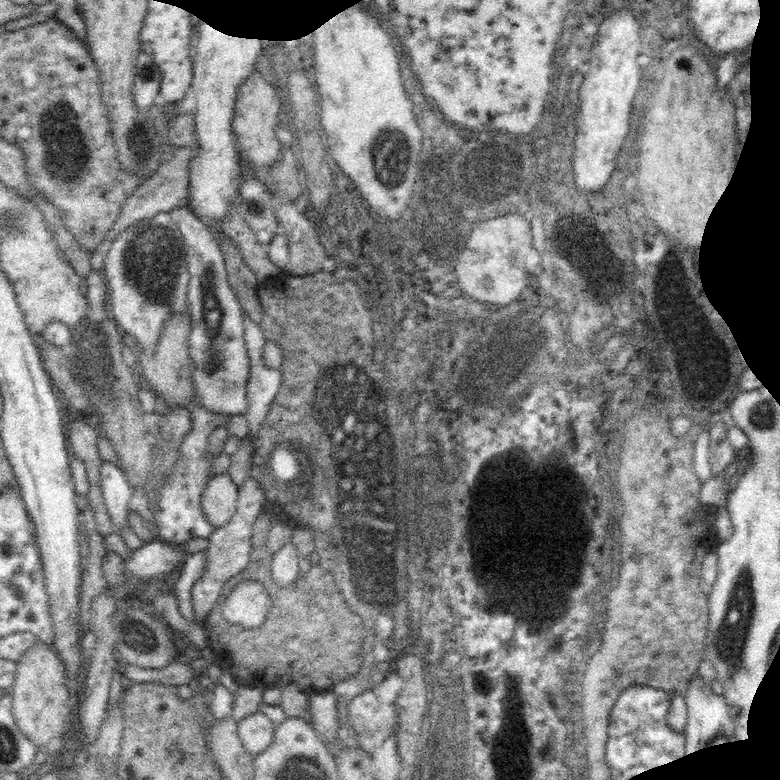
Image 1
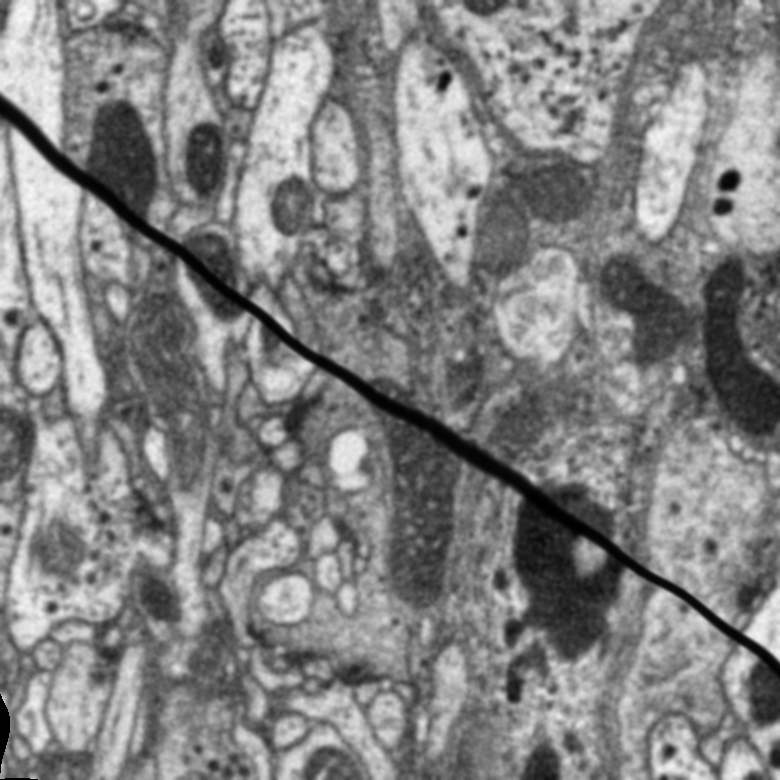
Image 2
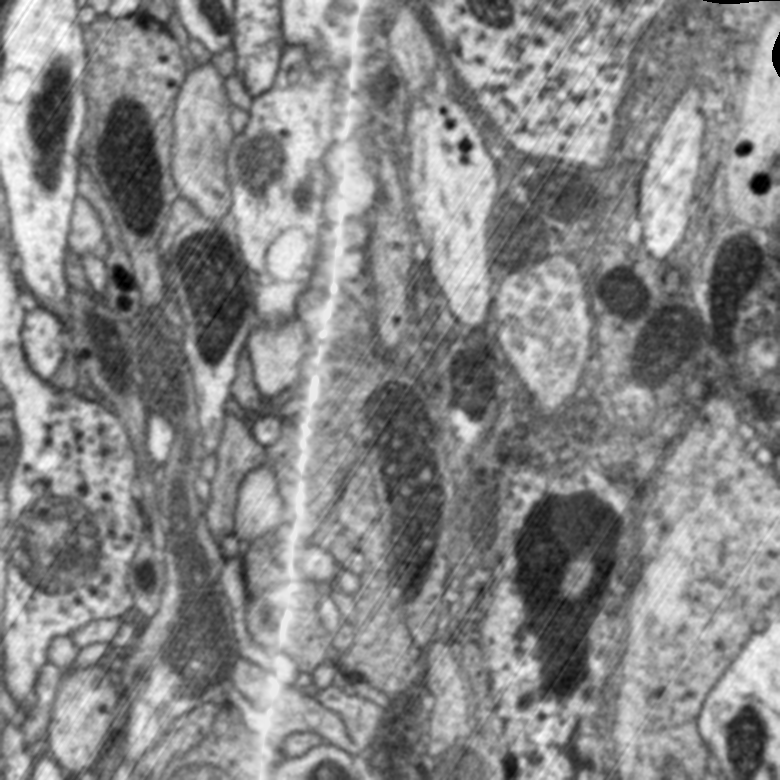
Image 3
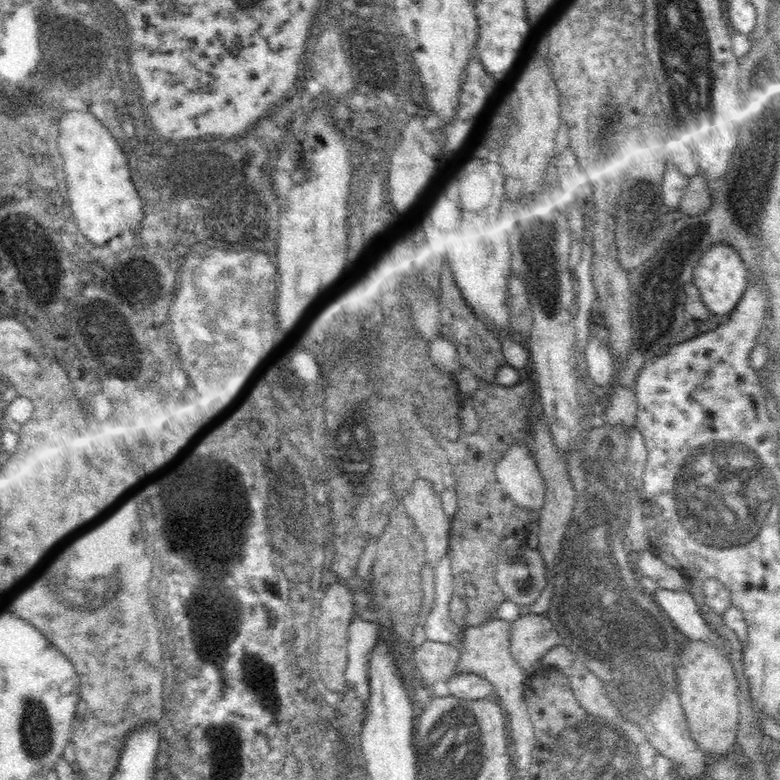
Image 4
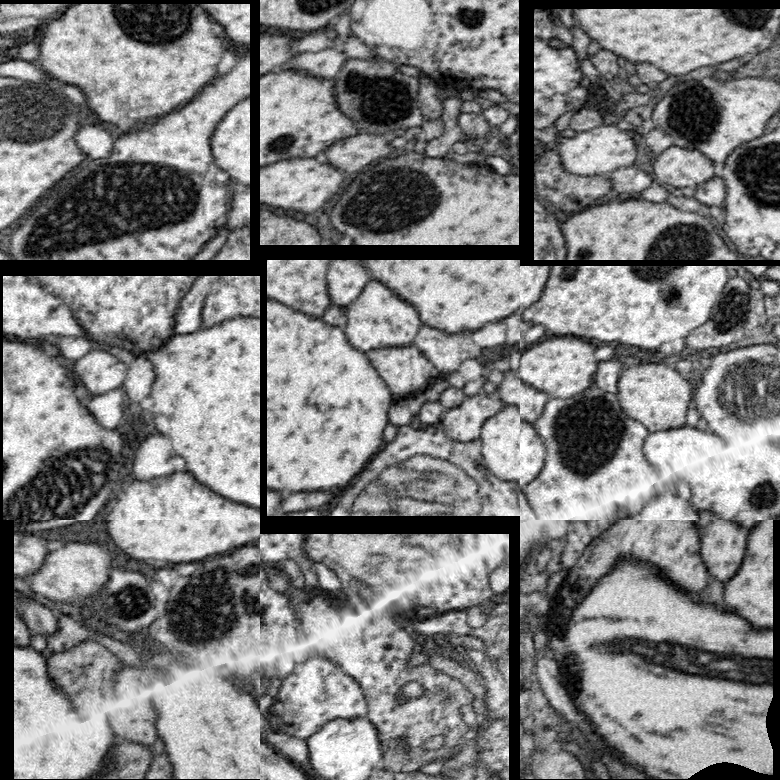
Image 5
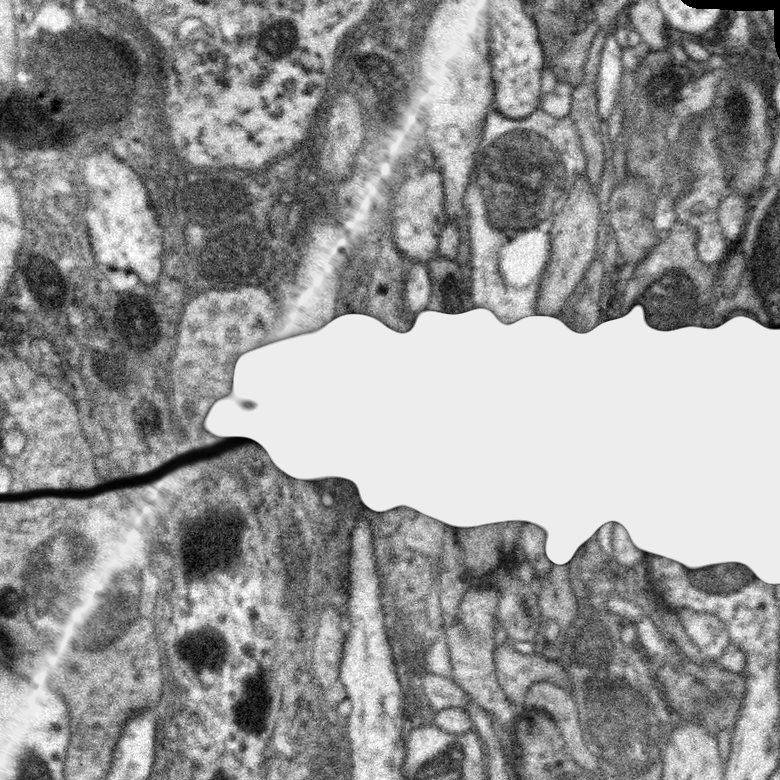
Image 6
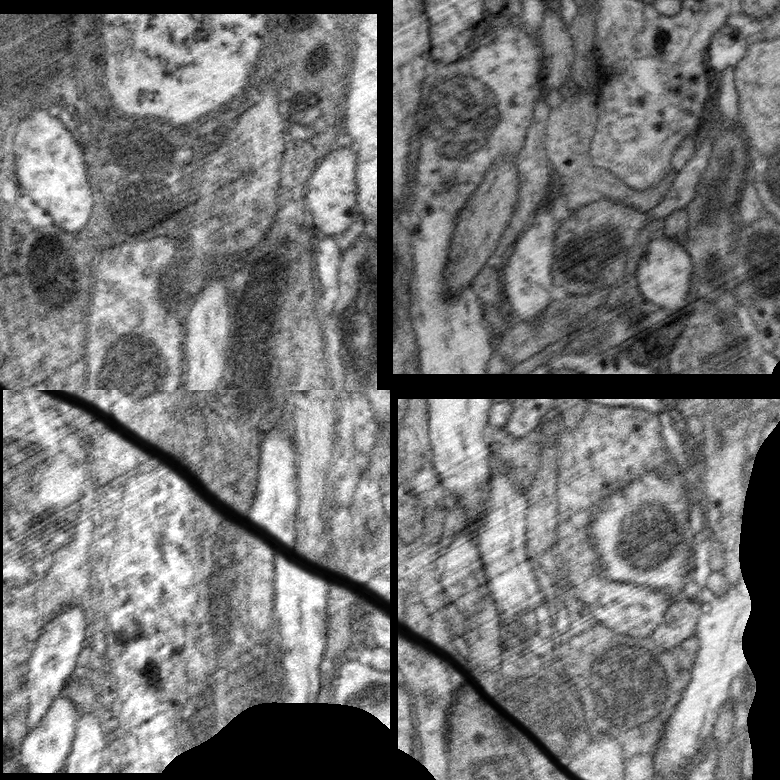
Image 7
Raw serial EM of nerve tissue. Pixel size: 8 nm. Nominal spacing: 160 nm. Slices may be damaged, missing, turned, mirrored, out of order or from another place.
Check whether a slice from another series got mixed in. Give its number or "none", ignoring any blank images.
5

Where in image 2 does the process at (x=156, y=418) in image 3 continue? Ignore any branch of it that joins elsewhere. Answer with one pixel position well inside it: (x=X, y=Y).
(x=154, y=447)

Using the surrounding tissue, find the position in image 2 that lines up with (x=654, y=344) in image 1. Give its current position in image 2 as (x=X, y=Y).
(x=702, y=379)

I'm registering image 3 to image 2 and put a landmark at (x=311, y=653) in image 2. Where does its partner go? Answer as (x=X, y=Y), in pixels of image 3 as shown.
(x=304, y=668)

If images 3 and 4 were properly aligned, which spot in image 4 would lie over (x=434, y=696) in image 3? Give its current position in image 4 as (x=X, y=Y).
(x=349, y=644)

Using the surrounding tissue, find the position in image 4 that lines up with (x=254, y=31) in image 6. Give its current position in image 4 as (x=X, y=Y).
(x=229, y=1)

